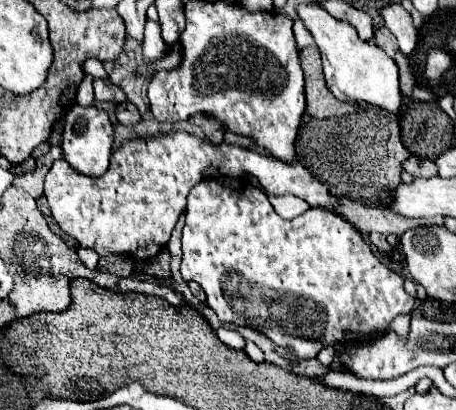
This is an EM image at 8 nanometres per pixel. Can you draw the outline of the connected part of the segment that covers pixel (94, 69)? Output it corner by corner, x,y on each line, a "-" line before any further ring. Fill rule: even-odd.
87,59
87,61
85,61
85,65
83,65
83,69
85,69
85,73
87,73
87,75
91,75
93,79
109,81
109,75
105,73
103,63
101,63
101,61
97,61
97,59

